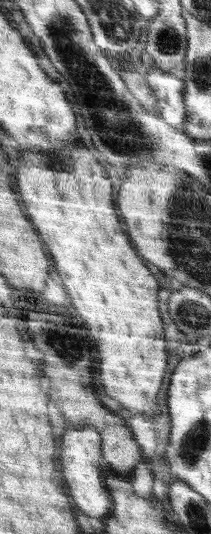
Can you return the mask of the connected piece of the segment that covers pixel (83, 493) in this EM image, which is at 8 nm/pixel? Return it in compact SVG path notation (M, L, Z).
M86 426L72 429L62 439L62 471L68 479L68 487L72 489L72 497L76 497L76 507L92 518L102 517L110 513L112 499L110 491L102 483L102 452L100 451L100 432L93 427Z

